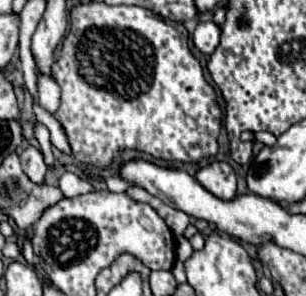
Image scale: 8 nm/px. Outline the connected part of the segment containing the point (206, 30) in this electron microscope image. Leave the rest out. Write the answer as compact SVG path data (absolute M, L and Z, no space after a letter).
M212 20L208 22L200 22L192 34L192 40L194 40L194 46L210 56L214 52L214 48L218 46L218 40L220 40L220 34L222 34L222 28L218 24L214 24Z

